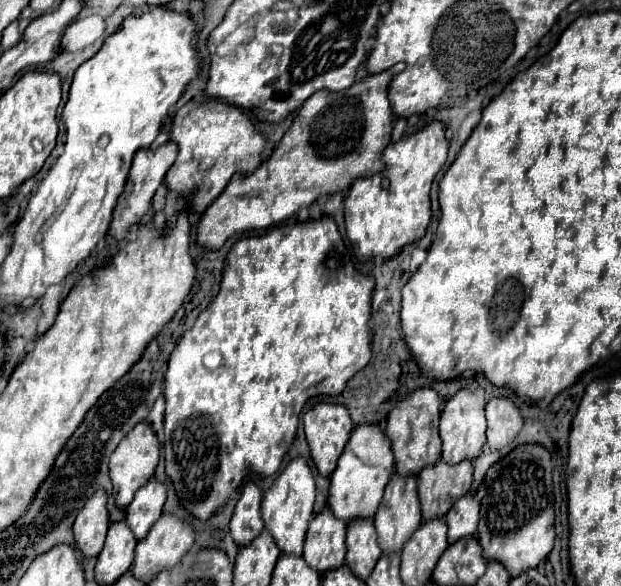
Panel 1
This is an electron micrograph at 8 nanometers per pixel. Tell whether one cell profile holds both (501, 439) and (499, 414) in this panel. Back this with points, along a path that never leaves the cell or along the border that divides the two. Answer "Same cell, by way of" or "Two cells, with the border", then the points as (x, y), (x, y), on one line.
Same cell, by way of (501, 427)

